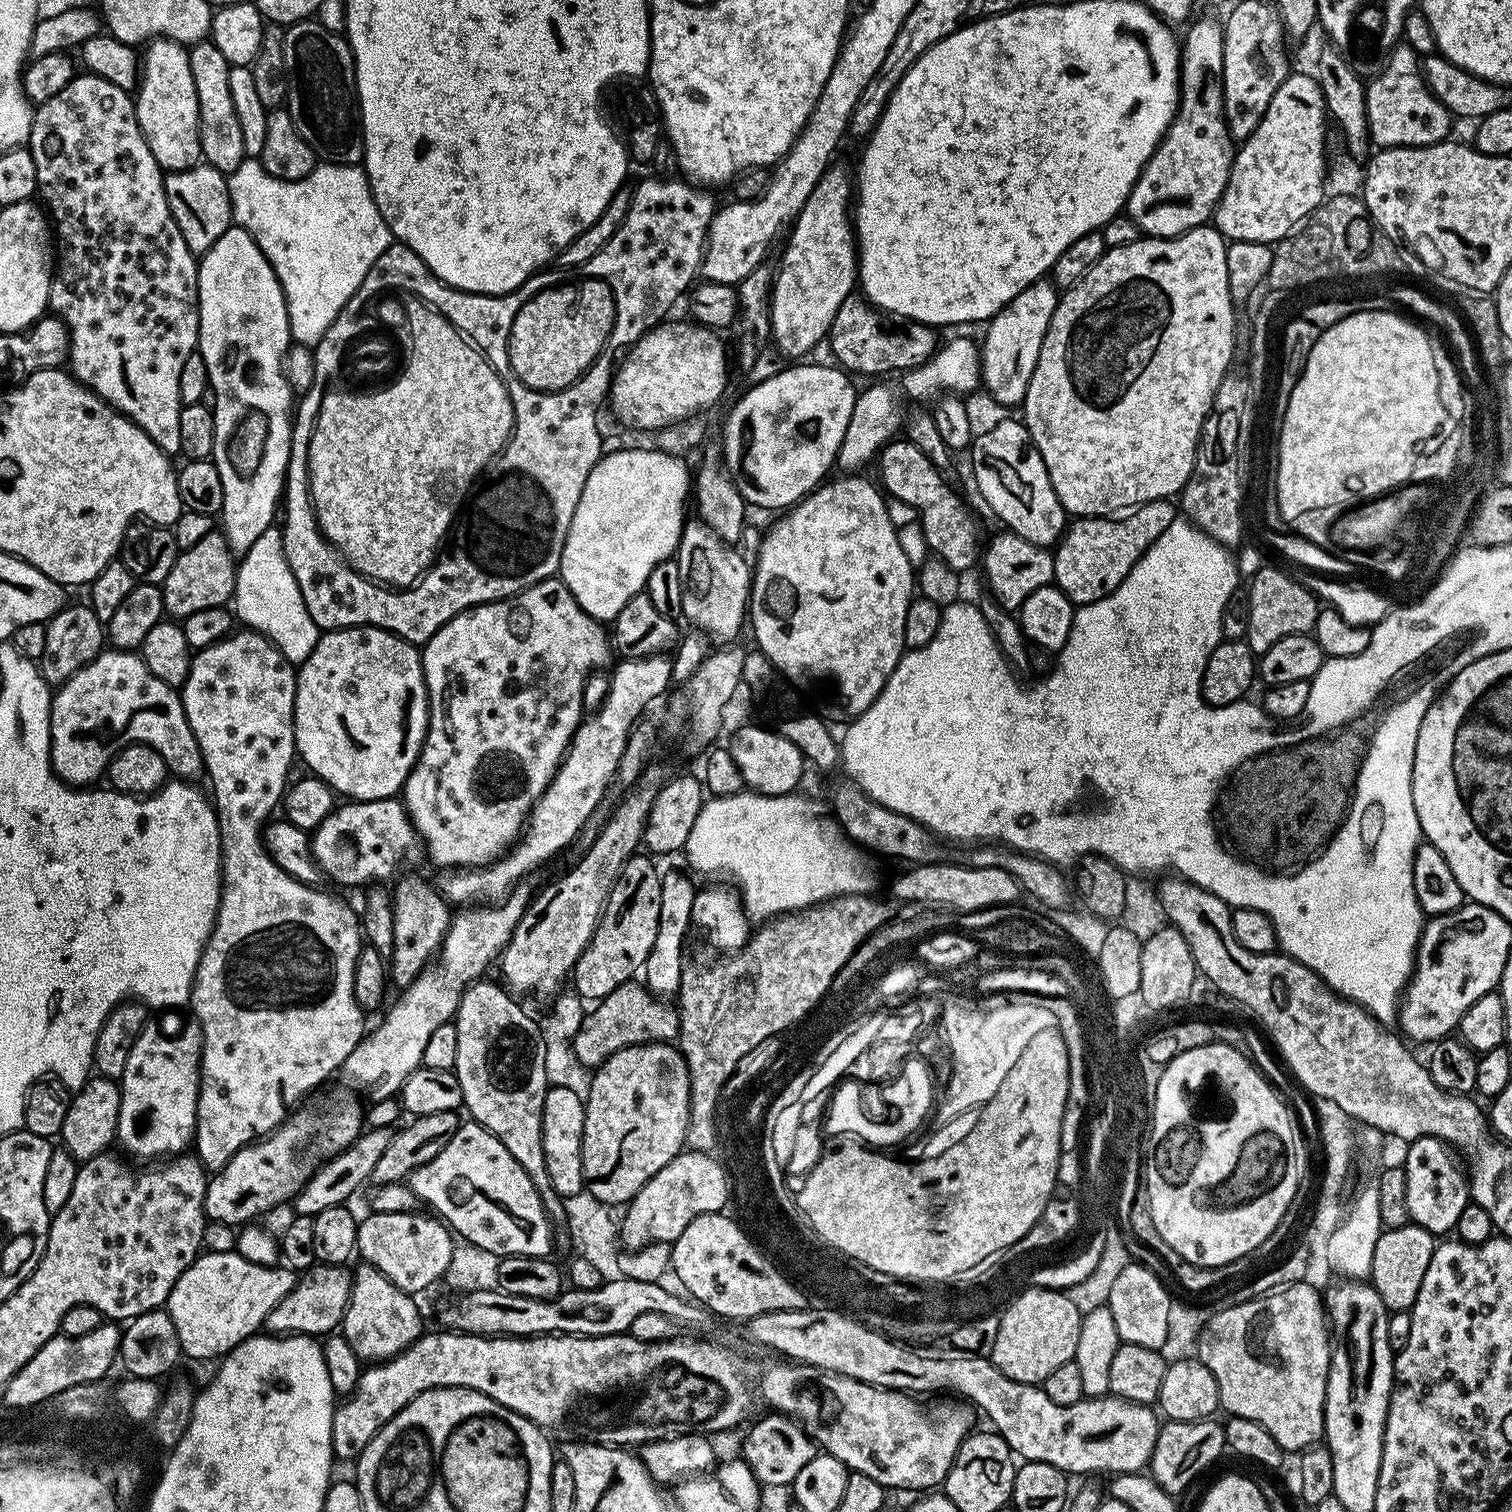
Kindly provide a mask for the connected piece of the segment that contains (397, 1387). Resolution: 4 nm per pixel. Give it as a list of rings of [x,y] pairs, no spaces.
[[[451,1330],[429,1331],[421,1335],[420,1339],[402,1350],[390,1361],[376,1362],[365,1367],[360,1373],[360,1381],[356,1389],[337,1407],[332,1419],[332,1455],[337,1461],[355,1461],[366,1450],[366,1446],[376,1437],[378,1430],[390,1422],[403,1410],[418,1394],[428,1392],[432,1388],[469,1388],[475,1392],[486,1394],[494,1398],[502,1406],[506,1406],[511,1412],[522,1414],[530,1422],[534,1422],[545,1430],[560,1428],[573,1420],[584,1431],[583,1439],[594,1444],[607,1444],[609,1446],[643,1446],[653,1444],[656,1440],[672,1440],[676,1436],[691,1436],[693,1434],[713,1434],[712,1432],[728,1432],[736,1428],[748,1416],[752,1408],[752,1392],[748,1389],[748,1380],[744,1377],[744,1364],[728,1348],[720,1344],[711,1344],[708,1340],[676,1340],[677,1338],[665,1338],[663,1340],[639,1340],[630,1334],[618,1336],[565,1336],[553,1334],[551,1336],[534,1336],[531,1338],[517,1338],[515,1336],[474,1336],[466,1332],[454,1332]]]

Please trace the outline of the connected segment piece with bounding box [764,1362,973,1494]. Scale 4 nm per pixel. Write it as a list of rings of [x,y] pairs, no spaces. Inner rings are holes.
[[[780,1363],[784,1364],[774,1365],[764,1376],[764,1396],[772,1407],[769,1409],[797,1421],[817,1449],[838,1458],[838,1462],[851,1471],[866,1474],[866,1478],[874,1478],[874,1482],[886,1490],[905,1488],[908,1492],[924,1494],[943,1485],[962,1442],[973,1427],[973,1409],[967,1403],[955,1404],[952,1400],[944,1400],[941,1404],[923,1408],[916,1401],[919,1399],[915,1395],[906,1392],[875,1388],[872,1384],[840,1376],[836,1372],[823,1372],[821,1368],[812,1368],[809,1364]]]

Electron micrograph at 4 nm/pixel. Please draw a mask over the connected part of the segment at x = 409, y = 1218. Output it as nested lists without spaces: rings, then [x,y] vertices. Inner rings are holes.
[[[420,1210],[410,1212],[372,1212],[358,1223],[356,1251],[359,1259],[378,1266],[394,1286],[403,1292],[424,1292],[435,1280],[443,1281],[451,1265],[454,1236],[447,1223],[435,1215],[423,1216]]]

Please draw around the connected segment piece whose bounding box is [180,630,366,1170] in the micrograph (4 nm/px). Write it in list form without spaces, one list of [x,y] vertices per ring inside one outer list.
[[[239,630],[233,631],[231,634],[224,637],[216,644],[211,644],[208,648],[199,649],[192,657],[192,665],[188,671],[188,681],[184,683],[181,687],[181,700],[183,702],[184,713],[187,716],[187,721],[190,722],[191,732],[195,736],[195,741],[198,742],[199,752],[203,756],[205,775],[209,776],[212,788],[216,791],[216,796],[214,795],[214,807],[216,810],[216,815],[220,818],[220,878],[222,881],[222,887],[220,889],[220,909],[216,915],[216,925],[212,927],[212,933],[210,938],[204,944],[204,953],[200,959],[200,965],[196,971],[196,979],[192,982],[192,998],[190,1001],[190,1009],[194,1015],[195,1023],[200,1026],[200,1033],[204,1039],[204,1046],[200,1050],[200,1097],[198,1098],[198,1110],[196,1111],[196,1134],[194,1137],[194,1152],[195,1155],[200,1157],[200,1160],[204,1164],[205,1169],[208,1170],[219,1170],[225,1168],[230,1162],[230,1158],[238,1150],[242,1150],[248,1144],[255,1144],[257,1140],[264,1139],[268,1133],[279,1128],[281,1124],[284,1123],[286,1117],[289,1115],[290,1110],[295,1109],[297,1105],[301,1103],[300,1100],[303,1098],[307,1092],[312,1092],[316,1087],[319,1086],[323,1080],[328,1080],[331,1076],[334,1076],[334,1073],[340,1069],[340,1067],[346,1062],[346,1058],[350,1058],[352,1051],[360,1044],[360,1041],[364,1039],[366,1035],[366,1027],[364,1028],[363,1020],[366,1019],[365,1013],[358,1006],[358,1002],[354,998],[354,970],[356,969],[356,963],[358,962],[358,954],[360,953],[362,947],[362,924],[358,919],[357,913],[356,916],[352,913],[352,908],[348,904],[343,904],[336,896],[331,896],[328,892],[323,892],[323,887],[313,886],[310,884],[304,884],[300,880],[295,880],[292,875],[290,875],[286,870],[282,870],[278,867],[270,858],[270,854],[264,849],[264,842],[262,839],[262,820],[258,818],[258,806],[264,804],[274,804],[276,805],[283,799],[283,796],[288,788],[288,772],[292,768],[292,762],[296,760],[296,739],[293,734],[293,712],[294,712],[294,702],[296,701],[296,673],[295,667],[285,658],[283,653],[279,651],[267,639],[265,636],[261,636],[260,633],[251,630]]]

